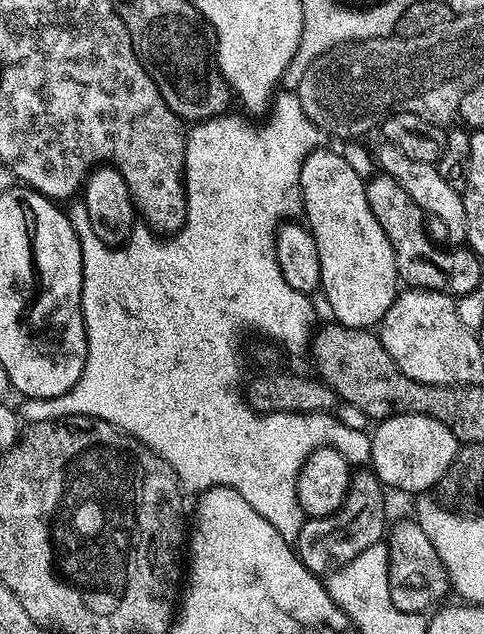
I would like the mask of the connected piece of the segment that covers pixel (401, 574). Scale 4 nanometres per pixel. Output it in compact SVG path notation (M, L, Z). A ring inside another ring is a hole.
M416 520L392 523L387 534L389 548L389 587L391 588L391 604L399 608L399 612L428 611L432 602L440 603L445 593L450 593L449 574L445 570L443 560L439 560L439 552L435 552L435 544L423 532Z

